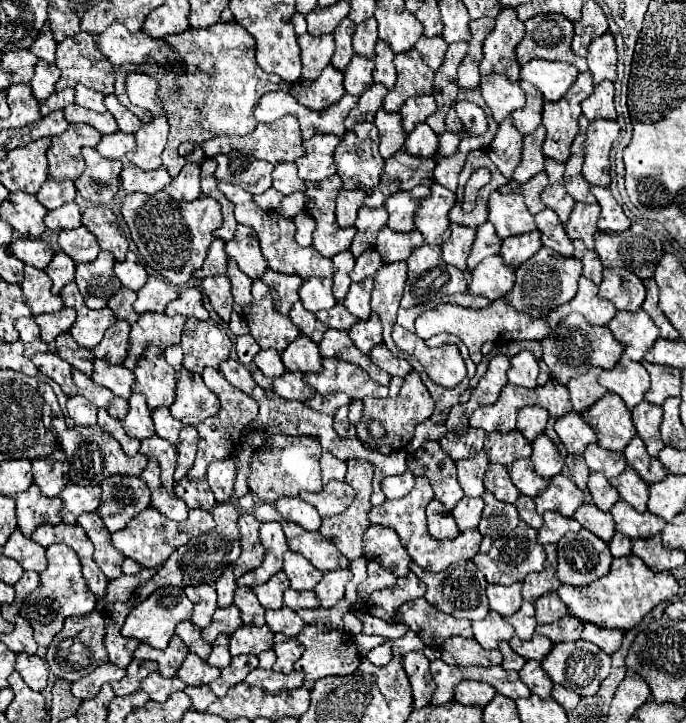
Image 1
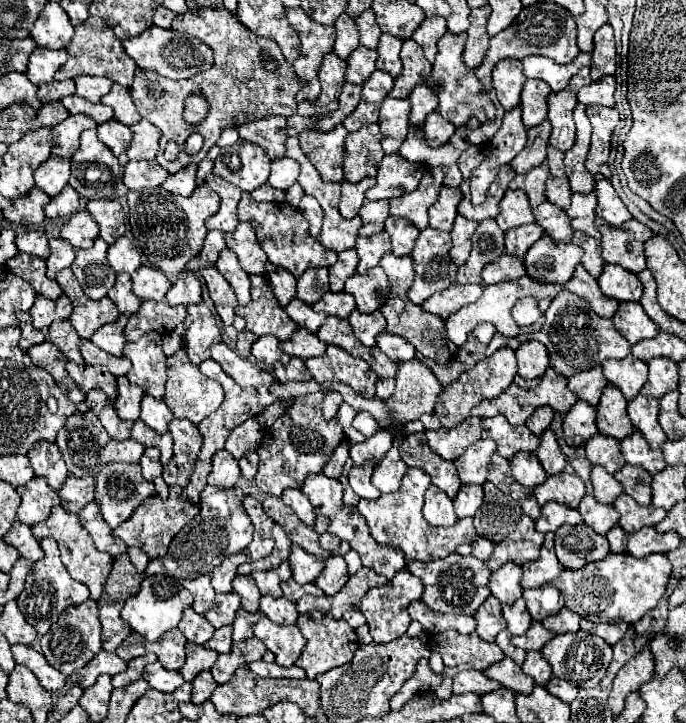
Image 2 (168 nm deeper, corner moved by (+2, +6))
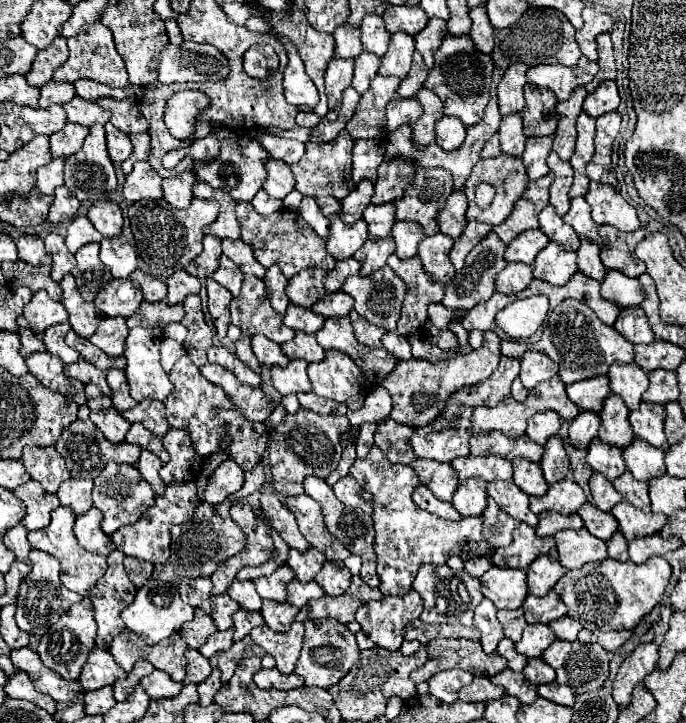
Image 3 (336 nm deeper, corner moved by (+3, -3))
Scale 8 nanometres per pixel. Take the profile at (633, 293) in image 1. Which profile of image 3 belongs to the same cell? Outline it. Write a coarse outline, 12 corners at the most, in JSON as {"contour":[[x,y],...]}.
{"contour":[[607,270],[601,296],[621,308],[639,306],[645,292],[637,278]]}

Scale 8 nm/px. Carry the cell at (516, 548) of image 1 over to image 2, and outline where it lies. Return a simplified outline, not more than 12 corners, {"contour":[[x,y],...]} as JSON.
{"contour":[[522,515],[514,533],[496,545],[490,571],[508,561],[538,559],[544,535]]}

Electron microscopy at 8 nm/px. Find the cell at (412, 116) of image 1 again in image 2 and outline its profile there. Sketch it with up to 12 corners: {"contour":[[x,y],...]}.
{"contour":[[426,83],[410,93],[410,123],[422,127],[438,107],[438,97]]}

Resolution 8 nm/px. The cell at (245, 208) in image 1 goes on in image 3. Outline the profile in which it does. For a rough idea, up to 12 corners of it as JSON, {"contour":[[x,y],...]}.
{"contour":[[237,202],[241,240],[287,278],[335,268],[325,242],[283,208],[271,216]]}

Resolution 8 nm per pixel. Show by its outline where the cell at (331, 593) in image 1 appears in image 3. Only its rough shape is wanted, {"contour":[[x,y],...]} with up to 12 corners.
{"contour":[[325,562],[315,582],[327,596],[341,596],[351,574],[339,562]]}

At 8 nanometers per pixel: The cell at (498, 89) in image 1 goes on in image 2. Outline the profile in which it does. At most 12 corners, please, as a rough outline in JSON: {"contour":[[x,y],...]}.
{"contour":[[502,59],[492,79],[506,111],[518,107],[526,81],[518,59]]}

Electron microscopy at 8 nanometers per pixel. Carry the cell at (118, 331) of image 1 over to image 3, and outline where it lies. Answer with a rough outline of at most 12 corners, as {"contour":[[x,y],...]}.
{"contour":[[105,318],[89,340],[107,356],[123,354],[125,318]]}

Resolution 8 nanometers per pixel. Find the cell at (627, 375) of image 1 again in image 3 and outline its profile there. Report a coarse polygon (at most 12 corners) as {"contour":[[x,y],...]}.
{"contour":[[611,364],[609,386],[629,410],[637,410],[649,388],[635,364]]}

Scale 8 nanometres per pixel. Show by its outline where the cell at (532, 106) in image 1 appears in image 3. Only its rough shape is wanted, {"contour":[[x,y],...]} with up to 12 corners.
{"contour":[[525,86],[525,136],[545,136],[557,126],[551,90]]}

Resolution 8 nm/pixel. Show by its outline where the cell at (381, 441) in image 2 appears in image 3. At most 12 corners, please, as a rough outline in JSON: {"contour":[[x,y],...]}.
{"contour":[[373,446],[349,476],[373,502],[379,590],[423,564],[491,554],[481,518],[429,516],[409,466]]}

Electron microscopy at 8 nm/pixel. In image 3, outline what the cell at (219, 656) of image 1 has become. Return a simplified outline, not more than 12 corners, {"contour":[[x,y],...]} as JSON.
{"contour":[[233,628],[215,632],[199,652],[207,658],[233,646]]}

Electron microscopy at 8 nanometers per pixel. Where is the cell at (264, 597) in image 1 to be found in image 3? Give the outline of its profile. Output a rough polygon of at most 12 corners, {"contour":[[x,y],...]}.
{"contour":[[285,564],[257,578],[261,598],[285,602],[285,586],[295,578]]}

